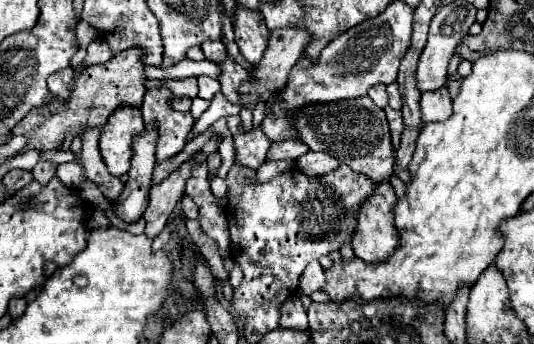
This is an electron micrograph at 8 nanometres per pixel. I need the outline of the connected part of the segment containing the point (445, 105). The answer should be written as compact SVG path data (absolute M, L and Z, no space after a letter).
M442 87L436 91L422 93L420 107L422 107L422 121L424 123L446 121L452 115L452 99L448 95L448 89Z

